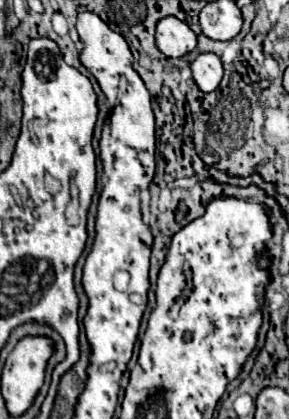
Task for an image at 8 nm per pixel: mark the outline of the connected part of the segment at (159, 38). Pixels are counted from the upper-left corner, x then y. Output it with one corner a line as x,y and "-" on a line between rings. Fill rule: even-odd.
164,17
156,27
156,47
166,57
184,57
194,51
196,35
184,21
176,17

